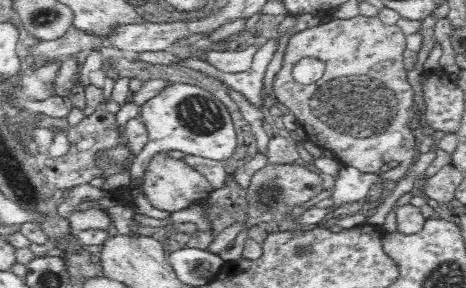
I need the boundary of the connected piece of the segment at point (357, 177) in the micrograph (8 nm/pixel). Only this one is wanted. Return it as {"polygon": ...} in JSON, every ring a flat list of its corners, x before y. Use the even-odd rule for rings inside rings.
{"polygon":[[342,164,340,171,333,176,335,184,331,197,334,206,340,207,360,200,364,201,364,196,370,192,371,186,378,182,379,175,380,173,378,175,362,173,356,168]]}

